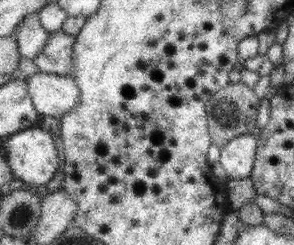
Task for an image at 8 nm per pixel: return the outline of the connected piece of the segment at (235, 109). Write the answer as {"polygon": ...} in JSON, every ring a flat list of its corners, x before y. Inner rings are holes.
{"polygon":[[241,81,230,82,214,92,204,104,211,143,220,148,228,140,257,128,259,102,253,90]]}

